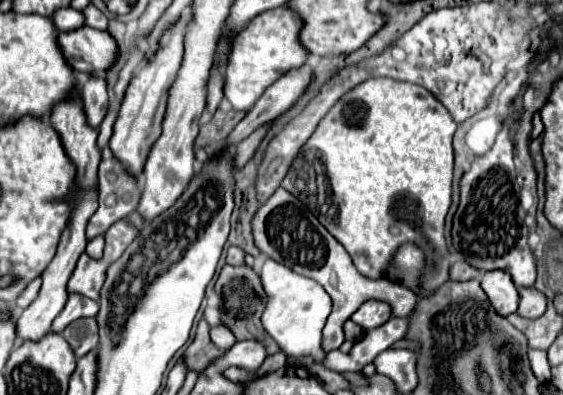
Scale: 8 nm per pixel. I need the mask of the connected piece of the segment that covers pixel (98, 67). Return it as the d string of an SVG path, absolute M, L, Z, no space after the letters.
M82 26L70 32L58 32L58 46L70 68L92 74L106 72L116 58L116 42L108 32Z

